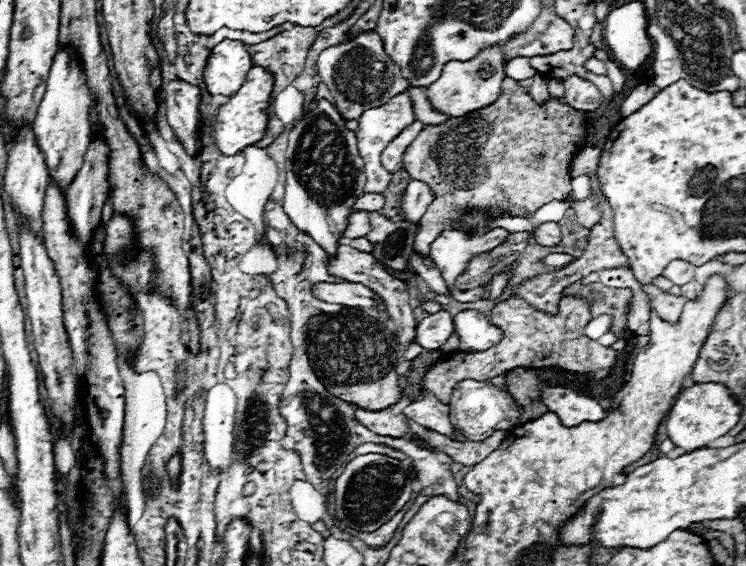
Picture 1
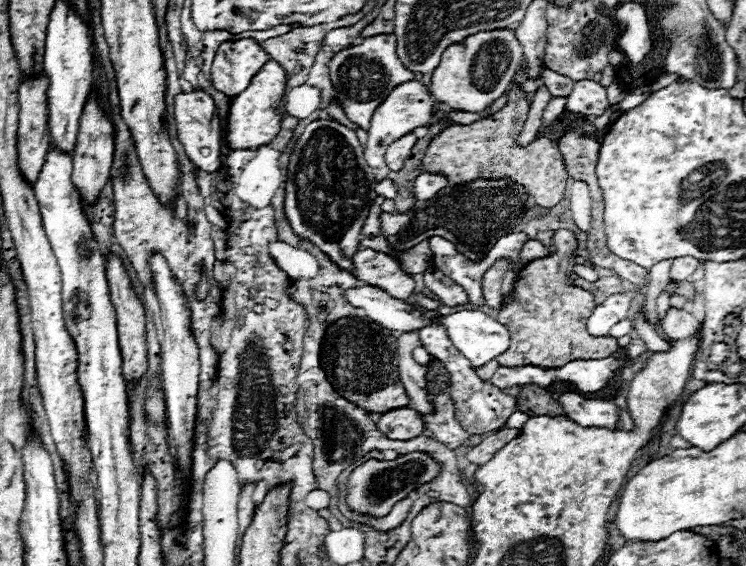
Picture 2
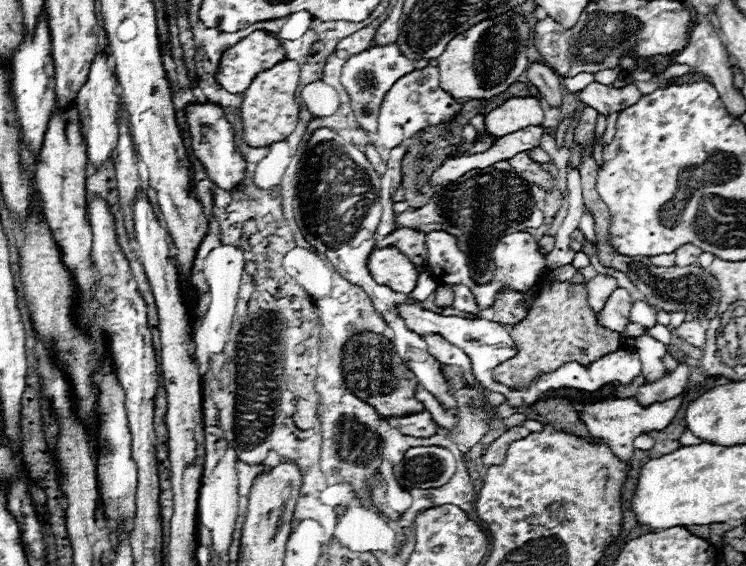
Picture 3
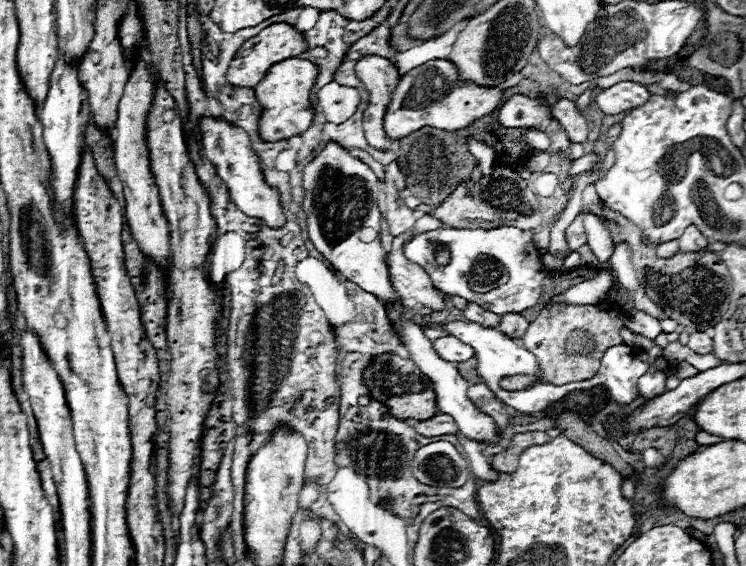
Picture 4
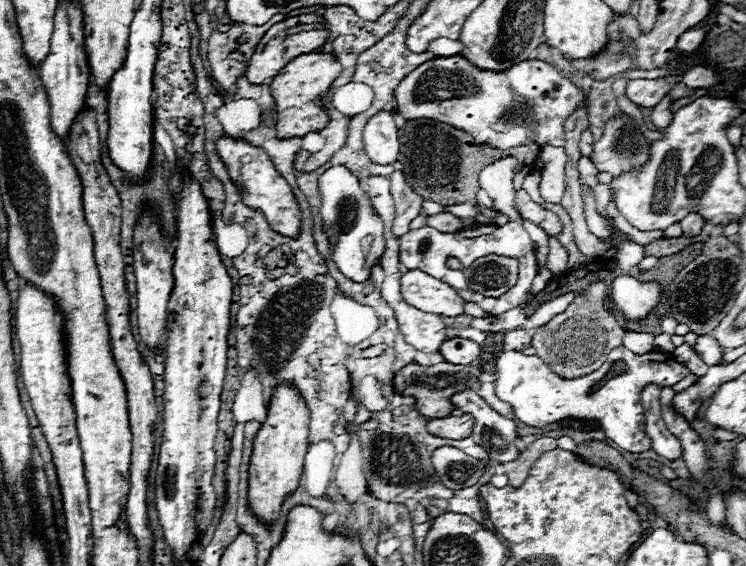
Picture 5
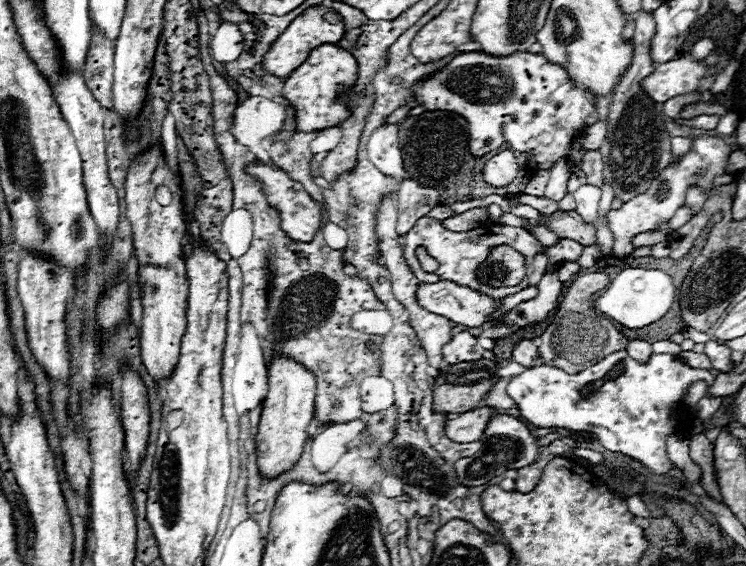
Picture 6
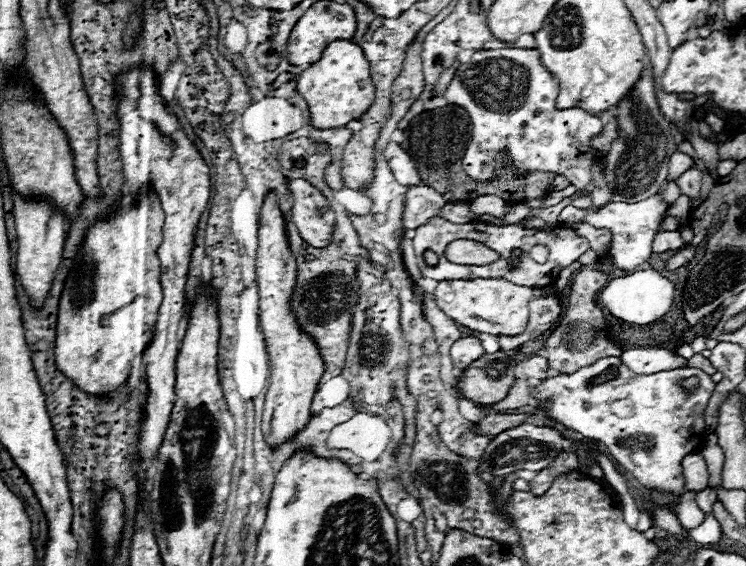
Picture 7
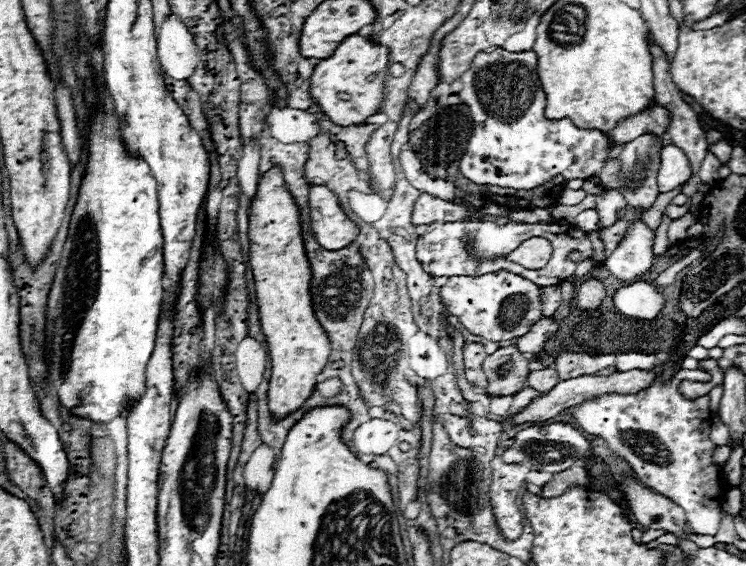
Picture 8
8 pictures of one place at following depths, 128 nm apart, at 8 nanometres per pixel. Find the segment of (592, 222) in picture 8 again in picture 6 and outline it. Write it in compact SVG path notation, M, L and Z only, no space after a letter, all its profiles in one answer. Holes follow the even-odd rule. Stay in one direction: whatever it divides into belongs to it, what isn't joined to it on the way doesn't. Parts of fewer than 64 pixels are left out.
M700 136L700 138L692 140L692 148L682 158L682 162L678 162L678 164L674 162L666 170L662 170L662 174L660 174L662 180L654 180L648 192L644 192L644 194L632 198L630 202L622 204L622 208L618 208L618 210L610 210L606 214L606 222L608 222L610 232L614 234L613 256L616 256L618 260L628 260L632 256L632 252L636 250L632 246L632 238L638 236L640 232L662 228L674 216L676 208L680 204L684 204L684 194L686 194L686 188L690 184L712 190L714 186L710 184L710 180L716 174L724 174L724 164L726 164L728 156L730 156L730 146L726 146L726 142L722 138Z

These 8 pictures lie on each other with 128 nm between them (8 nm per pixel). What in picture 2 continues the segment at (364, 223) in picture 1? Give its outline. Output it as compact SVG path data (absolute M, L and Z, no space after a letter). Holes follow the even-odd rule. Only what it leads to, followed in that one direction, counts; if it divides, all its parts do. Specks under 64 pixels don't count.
M382 196L374 200L374 204L370 208L370 218L366 220L366 224L362 228L362 236L378 236L382 232L382 226L380 226L380 214L382 214L382 210L380 210L380 206L382 206L384 200L386 198L382 198Z

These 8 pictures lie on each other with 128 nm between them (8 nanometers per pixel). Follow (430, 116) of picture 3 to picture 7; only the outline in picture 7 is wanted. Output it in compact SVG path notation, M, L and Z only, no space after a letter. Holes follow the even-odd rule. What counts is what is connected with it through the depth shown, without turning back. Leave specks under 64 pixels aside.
M498 48L478 50L468 64L460 64L454 80L450 82L444 98L462 106L472 120L472 138L462 158L462 170L476 182L496 180L498 174L508 168L516 178L524 178L528 172L554 172L568 178L578 190L590 182L590 168L598 160L598 152L590 146L590 140L602 132L602 122L580 108L556 110L554 100L558 96L558 82L546 72L540 62L538 50L524 48Z

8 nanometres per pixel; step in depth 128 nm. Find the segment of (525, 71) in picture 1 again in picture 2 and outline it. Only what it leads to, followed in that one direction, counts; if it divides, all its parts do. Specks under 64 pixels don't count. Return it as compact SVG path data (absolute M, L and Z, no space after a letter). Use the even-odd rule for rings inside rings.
M544 70L542 72L542 82L544 82L544 86L550 90L550 94L552 96L568 96L570 92L572 92L572 88L574 88L574 80L570 80L568 76L562 76L562 74L556 74L556 72L552 72L552 70Z

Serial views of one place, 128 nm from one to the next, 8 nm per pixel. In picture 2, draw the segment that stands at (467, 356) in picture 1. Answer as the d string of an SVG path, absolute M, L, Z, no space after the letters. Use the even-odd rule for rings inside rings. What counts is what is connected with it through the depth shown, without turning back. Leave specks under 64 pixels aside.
M556 230L554 234L556 252L547 258L538 258L526 265L517 274L514 284L514 298L506 304L494 318L504 324L510 332L510 348L490 360L486 366L478 368L476 374L482 380L492 378L492 370L496 366L516 368L534 364L540 368L556 368L572 360L598 360L608 358L620 350L618 340L612 336L590 336L586 330L586 320L594 312L596 302L594 296L566 281L566 272L574 264L574 250L578 248L578 240L574 232Z

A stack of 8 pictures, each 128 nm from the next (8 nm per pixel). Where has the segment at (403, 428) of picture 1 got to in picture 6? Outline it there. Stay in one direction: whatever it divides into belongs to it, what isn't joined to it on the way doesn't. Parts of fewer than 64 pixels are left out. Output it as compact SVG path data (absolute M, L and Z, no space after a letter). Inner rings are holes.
M484 406L484 408L456 414L452 420L448 420L446 434L454 442L476 442L484 436L486 426L496 412L498 412L496 408Z

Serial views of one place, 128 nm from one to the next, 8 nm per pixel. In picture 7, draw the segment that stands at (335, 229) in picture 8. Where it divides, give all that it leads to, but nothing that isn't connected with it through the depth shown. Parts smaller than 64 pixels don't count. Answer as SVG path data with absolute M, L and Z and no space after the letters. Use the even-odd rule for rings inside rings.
M290 180L294 196L292 222L300 236L314 248L324 248L332 242L336 228L336 214L328 198L306 180Z

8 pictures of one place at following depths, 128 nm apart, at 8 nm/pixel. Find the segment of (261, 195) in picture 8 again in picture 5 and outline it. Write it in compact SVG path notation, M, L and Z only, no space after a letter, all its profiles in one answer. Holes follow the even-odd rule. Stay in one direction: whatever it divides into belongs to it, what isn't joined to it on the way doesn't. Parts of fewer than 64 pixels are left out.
M278 384L274 388L266 420L262 422L250 458L250 504L262 522L270 524L278 518L284 498L298 488L304 456L308 450L310 410L294 384Z

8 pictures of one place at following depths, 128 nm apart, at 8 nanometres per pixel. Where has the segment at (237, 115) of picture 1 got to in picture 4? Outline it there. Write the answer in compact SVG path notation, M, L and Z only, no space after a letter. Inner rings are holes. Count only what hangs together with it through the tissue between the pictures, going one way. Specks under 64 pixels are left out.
M288 58L274 64L266 78L254 88L258 102L266 108L260 118L260 136L266 142L278 142L306 132L312 124L314 110L310 108L310 88L318 76L318 66L306 58Z

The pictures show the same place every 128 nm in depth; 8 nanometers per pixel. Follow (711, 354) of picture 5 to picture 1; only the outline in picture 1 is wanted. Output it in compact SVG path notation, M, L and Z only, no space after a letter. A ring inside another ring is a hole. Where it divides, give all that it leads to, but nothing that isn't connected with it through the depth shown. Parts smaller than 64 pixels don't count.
M654 284L652 286L646 286L644 292L650 296L650 306L656 308L658 316L666 322L672 322L676 324L680 314L682 314L682 308L684 308L684 298L682 296L672 296L672 294L662 294L660 288L656 288Z

